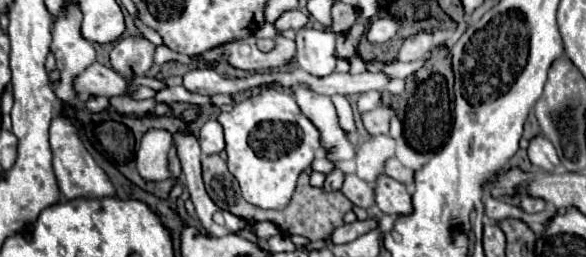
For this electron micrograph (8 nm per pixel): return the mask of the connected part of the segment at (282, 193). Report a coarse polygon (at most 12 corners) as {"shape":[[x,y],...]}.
{"shape":[[268,87],[218,121],[242,197],[288,205],[320,133]]}

